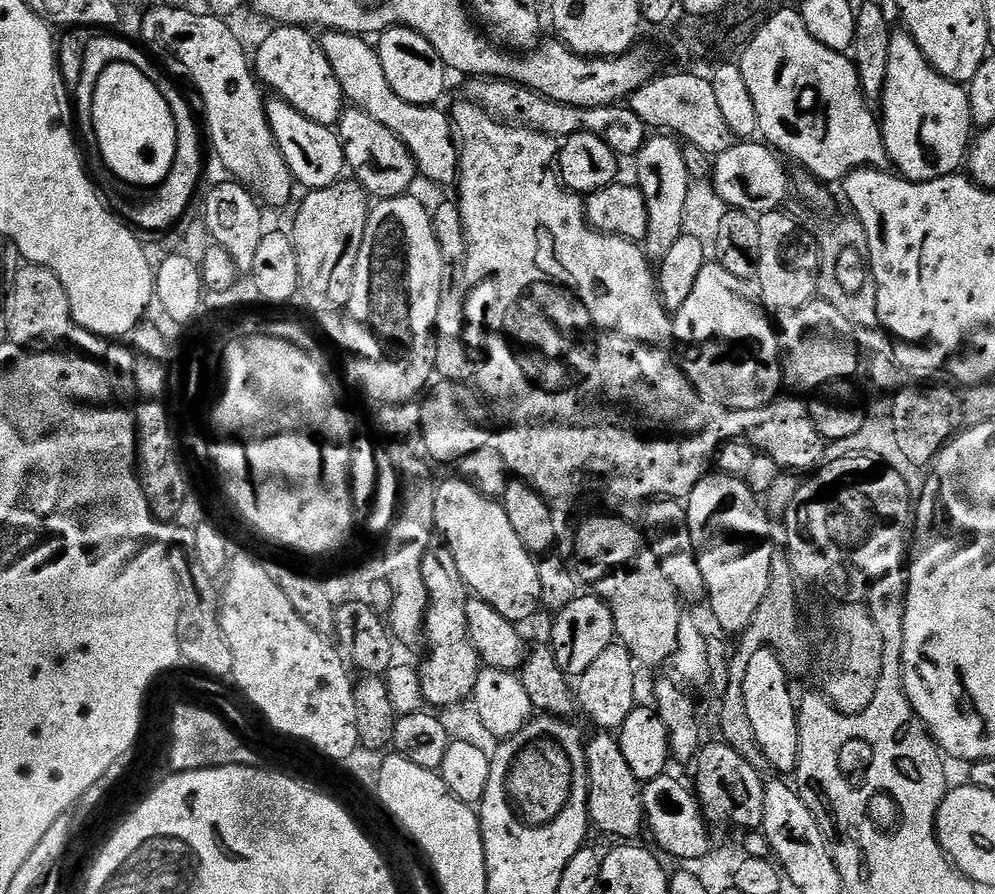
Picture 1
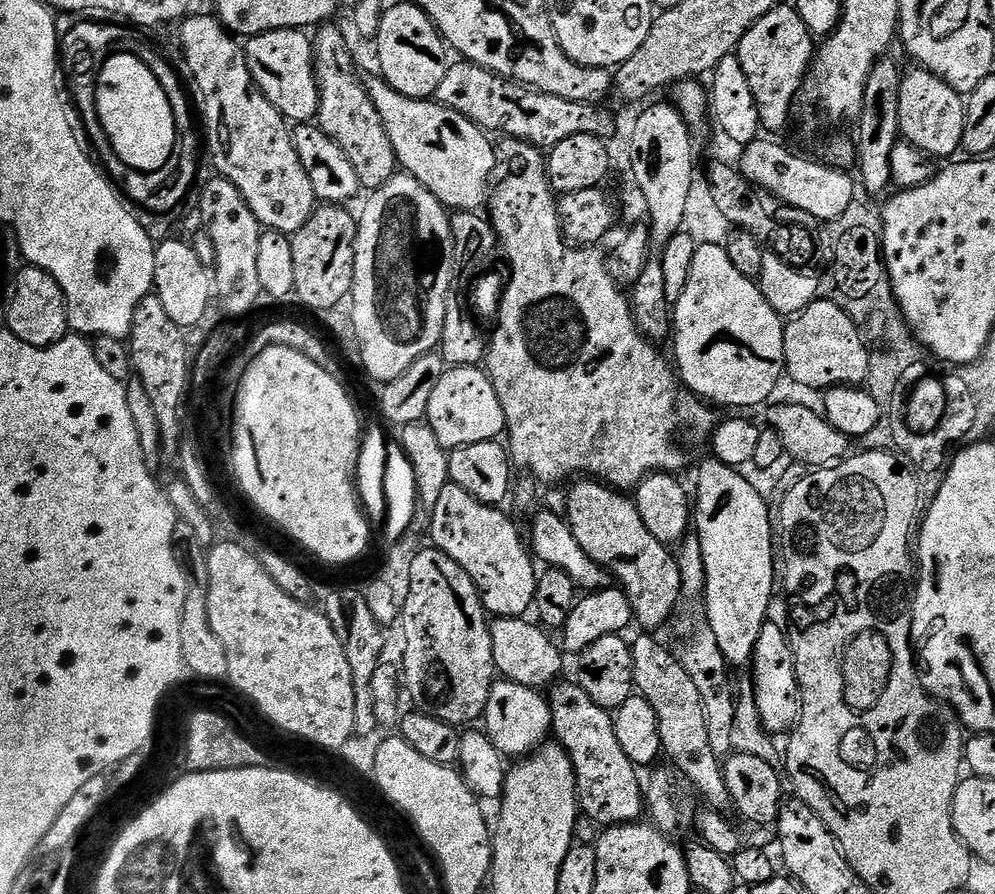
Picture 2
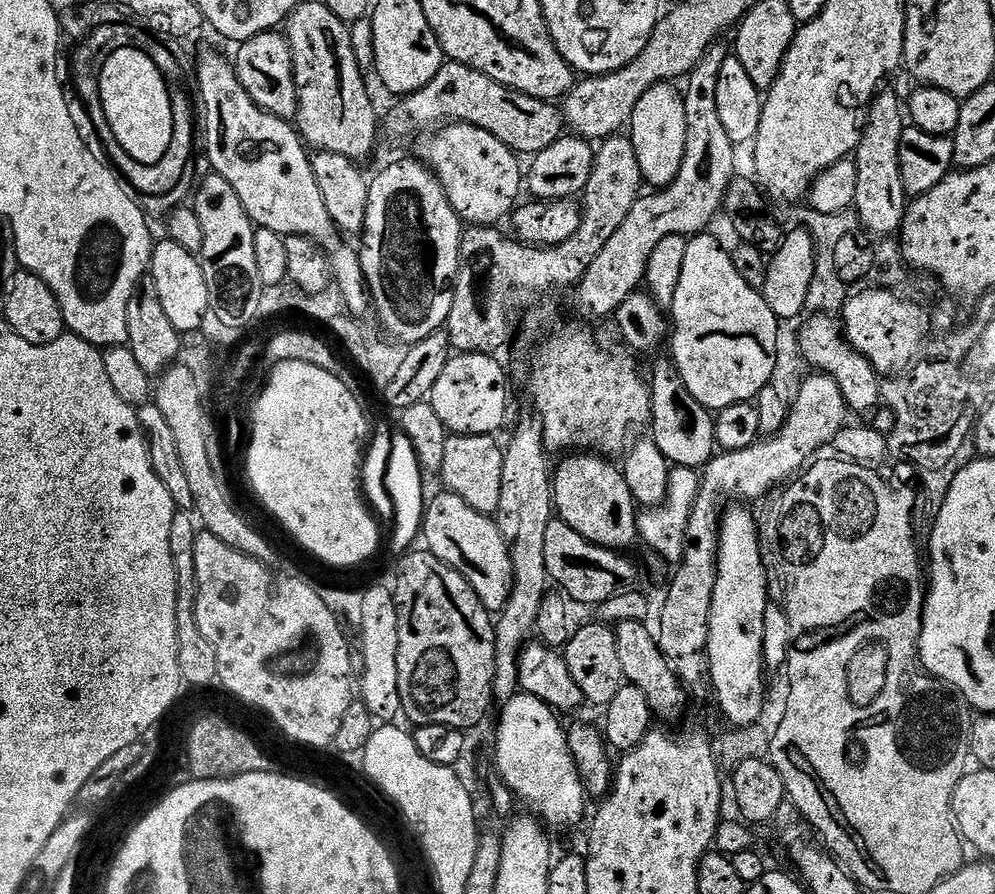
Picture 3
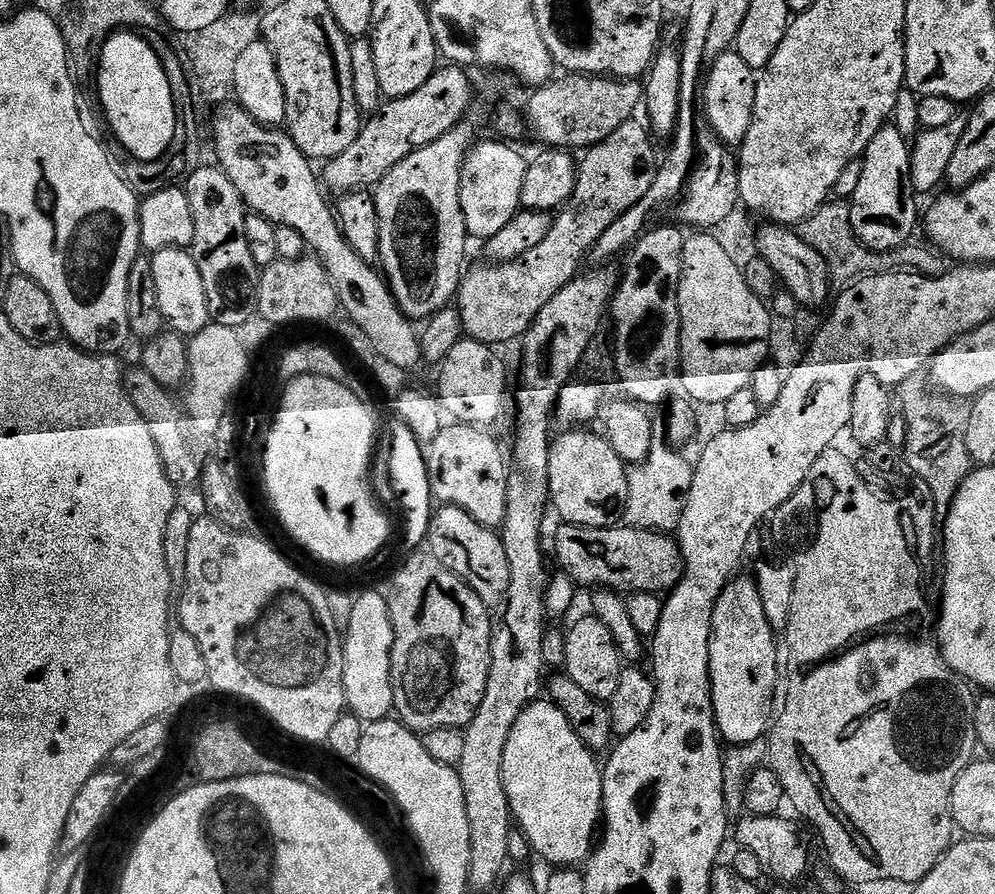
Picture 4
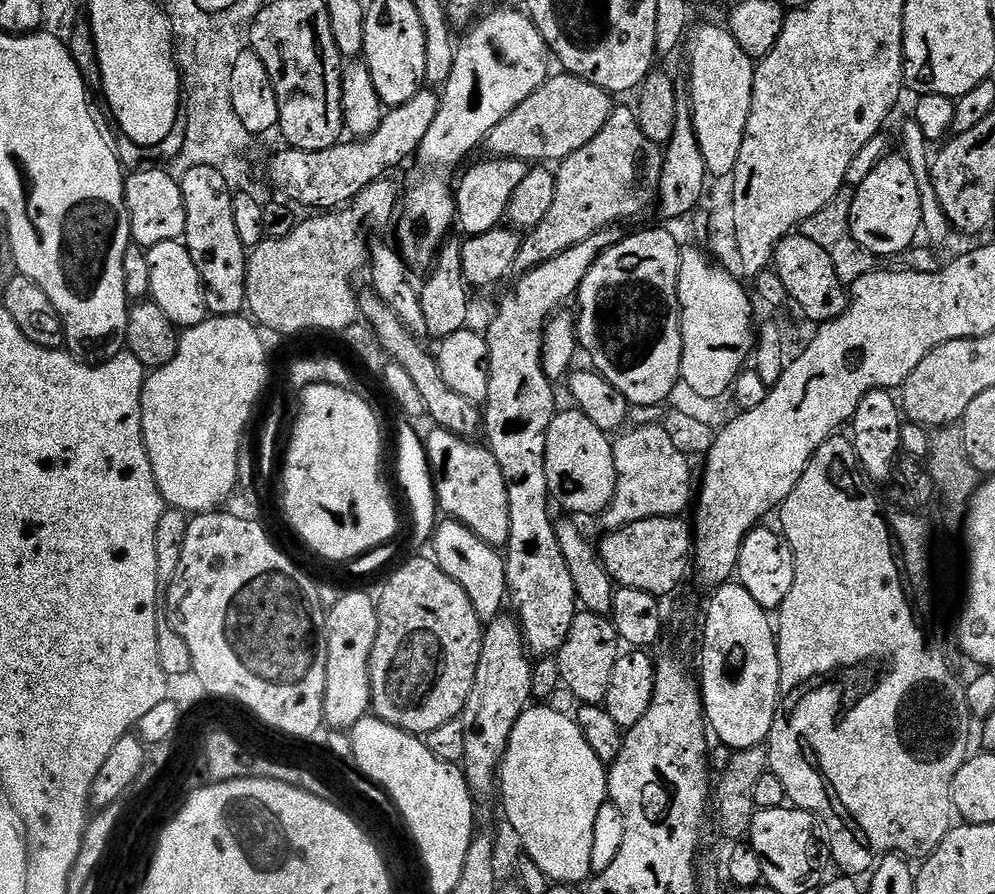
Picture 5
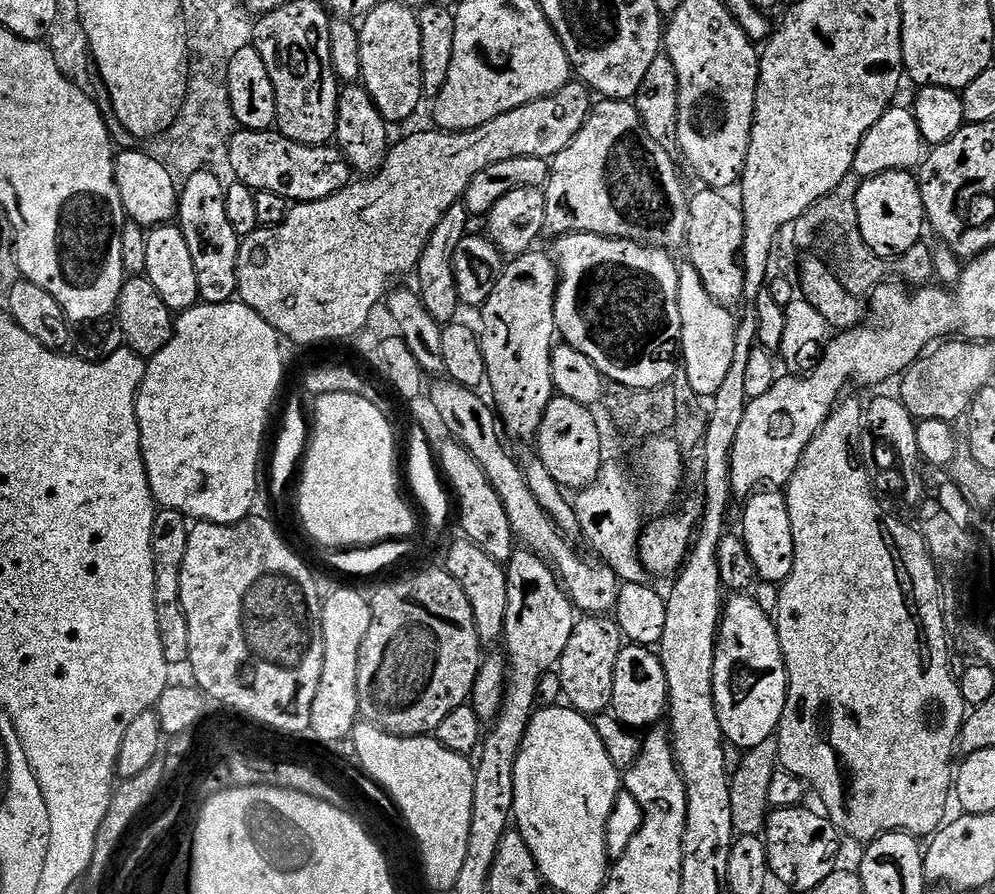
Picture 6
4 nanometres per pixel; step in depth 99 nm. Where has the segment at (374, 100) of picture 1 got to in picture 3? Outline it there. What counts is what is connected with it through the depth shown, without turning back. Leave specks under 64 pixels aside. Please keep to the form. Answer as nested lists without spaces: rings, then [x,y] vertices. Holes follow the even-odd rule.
[[[446,124],[437,127],[431,134],[425,135],[420,145],[417,146],[415,155],[421,164],[428,165],[432,173],[440,179],[442,190],[460,215],[461,221],[468,226],[496,226],[500,219],[507,217],[517,207],[522,192],[522,164],[518,161],[517,153],[506,147],[494,134],[482,130],[478,126],[461,126]]]

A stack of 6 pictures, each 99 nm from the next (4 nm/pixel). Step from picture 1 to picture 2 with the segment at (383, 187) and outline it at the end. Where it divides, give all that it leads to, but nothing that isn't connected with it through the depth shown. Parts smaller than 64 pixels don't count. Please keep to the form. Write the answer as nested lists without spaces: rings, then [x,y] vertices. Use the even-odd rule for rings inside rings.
[[[332,26],[321,27],[315,33],[317,36],[314,36],[316,85],[320,91],[318,127],[346,154],[350,166],[360,179],[361,189],[375,190],[397,175],[396,155],[369,93],[356,81],[356,68],[352,65],[352,56],[348,53],[347,46],[344,45],[343,34],[336,28],[328,27]]]

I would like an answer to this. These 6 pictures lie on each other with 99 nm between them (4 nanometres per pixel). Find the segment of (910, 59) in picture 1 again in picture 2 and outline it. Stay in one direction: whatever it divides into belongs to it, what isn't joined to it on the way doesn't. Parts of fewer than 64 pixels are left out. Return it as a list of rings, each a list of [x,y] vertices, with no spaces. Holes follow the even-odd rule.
[[[912,66],[912,69],[909,72],[905,71],[900,78],[898,118],[901,137],[905,141],[908,139],[918,151],[947,161],[952,158],[947,156],[961,151],[965,103],[965,97],[961,93],[955,92],[933,72],[928,72],[919,66]]]

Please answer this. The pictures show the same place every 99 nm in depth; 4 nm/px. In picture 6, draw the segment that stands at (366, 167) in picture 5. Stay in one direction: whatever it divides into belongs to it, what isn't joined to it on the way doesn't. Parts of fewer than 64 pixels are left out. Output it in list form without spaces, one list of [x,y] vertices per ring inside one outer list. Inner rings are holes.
[[[278,130],[236,131],[230,138],[230,166],[234,166],[237,181],[253,192],[278,194],[293,205],[330,198],[330,194],[338,194],[338,190],[354,180],[354,173],[339,148],[328,144],[299,144]]]

